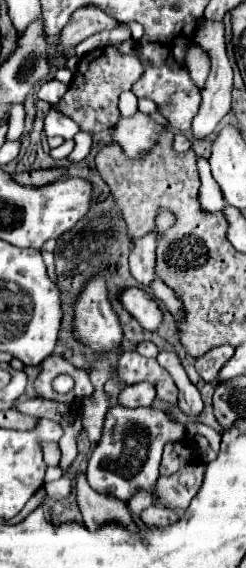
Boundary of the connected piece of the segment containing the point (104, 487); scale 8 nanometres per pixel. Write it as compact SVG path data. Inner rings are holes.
M114 406L106 414L102 440L94 448L88 462L88 484L102 494L112 494L112 498L120 498L122 502L130 502L134 494L140 490L152 494L156 498L156 482L160 478L158 466L162 458L162 450L168 442L190 440L195 434L208 438L212 450L218 452L220 434L200 422L172 422L164 412L154 408L122 408Z

